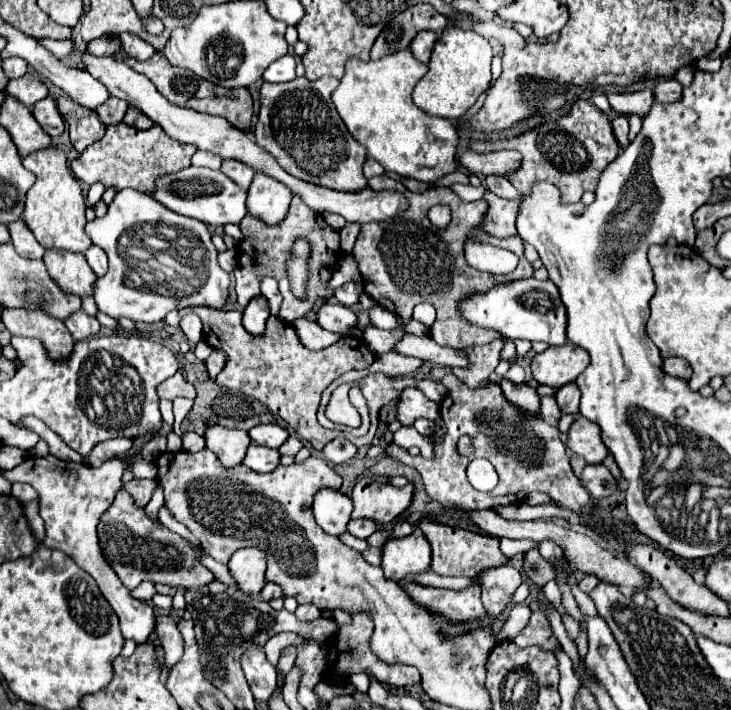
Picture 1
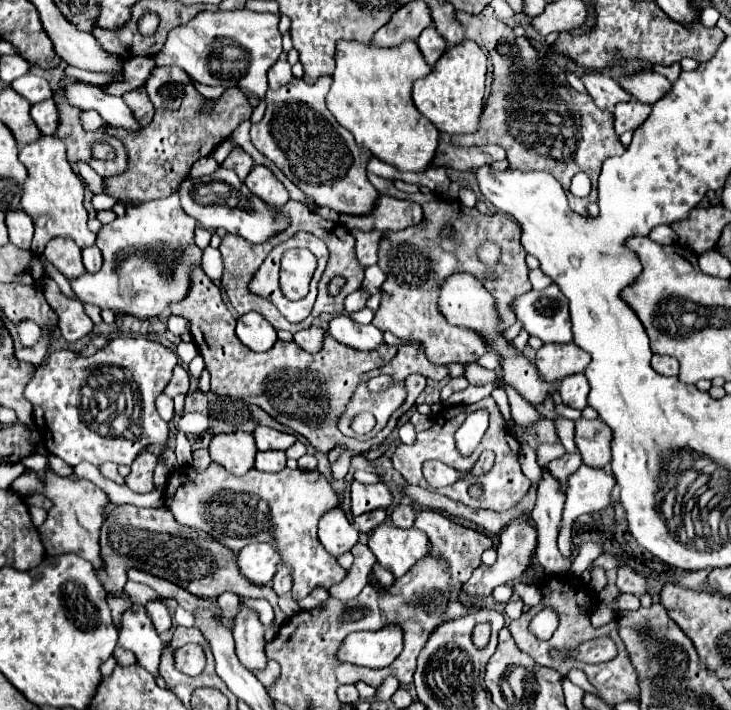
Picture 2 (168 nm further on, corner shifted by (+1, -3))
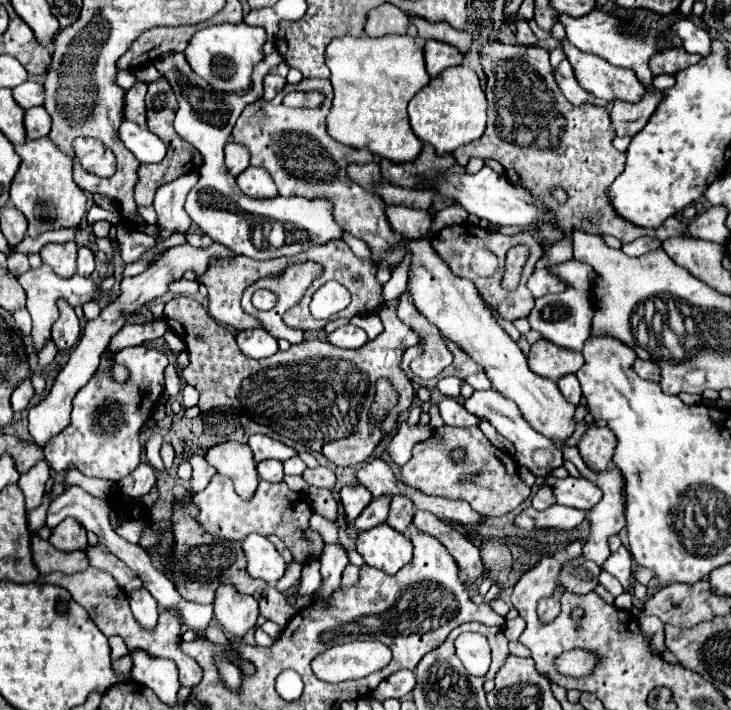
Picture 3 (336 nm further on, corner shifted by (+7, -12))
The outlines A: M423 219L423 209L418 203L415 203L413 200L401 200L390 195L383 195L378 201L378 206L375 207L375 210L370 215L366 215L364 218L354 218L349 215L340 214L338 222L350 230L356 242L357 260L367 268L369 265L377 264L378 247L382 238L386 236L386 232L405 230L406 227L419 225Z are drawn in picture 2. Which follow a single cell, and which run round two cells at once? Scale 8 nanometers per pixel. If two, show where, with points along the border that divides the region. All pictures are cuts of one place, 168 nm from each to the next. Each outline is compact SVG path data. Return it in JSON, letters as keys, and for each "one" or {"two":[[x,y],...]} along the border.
{"A":{"two":[[350,230],[356,227],[363,230],[380,229],[385,232]]}}

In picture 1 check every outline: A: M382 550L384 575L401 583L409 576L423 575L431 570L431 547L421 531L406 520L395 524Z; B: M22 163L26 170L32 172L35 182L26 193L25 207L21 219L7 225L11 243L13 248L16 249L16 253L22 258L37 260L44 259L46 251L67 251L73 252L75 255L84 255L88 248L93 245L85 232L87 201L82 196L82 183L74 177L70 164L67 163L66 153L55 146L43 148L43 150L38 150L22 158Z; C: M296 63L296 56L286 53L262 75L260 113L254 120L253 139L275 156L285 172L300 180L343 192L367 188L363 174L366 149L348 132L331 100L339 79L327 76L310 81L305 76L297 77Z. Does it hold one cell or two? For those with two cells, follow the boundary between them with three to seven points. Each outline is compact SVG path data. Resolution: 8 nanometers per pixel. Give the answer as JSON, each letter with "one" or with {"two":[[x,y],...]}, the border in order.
{"A":{"two":[[416,528],[404,537],[391,537]]},"B":{"two":[[21,219],[33,237],[47,250]]},"C":{"two":[[296,76],[294,79],[285,82],[263,81]]}}

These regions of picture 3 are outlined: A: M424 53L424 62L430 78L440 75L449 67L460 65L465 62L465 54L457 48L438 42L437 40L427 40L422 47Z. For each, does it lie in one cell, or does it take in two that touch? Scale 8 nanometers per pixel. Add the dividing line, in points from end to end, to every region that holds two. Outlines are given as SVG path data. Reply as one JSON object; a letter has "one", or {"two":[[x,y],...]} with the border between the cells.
{"A":"one"}

